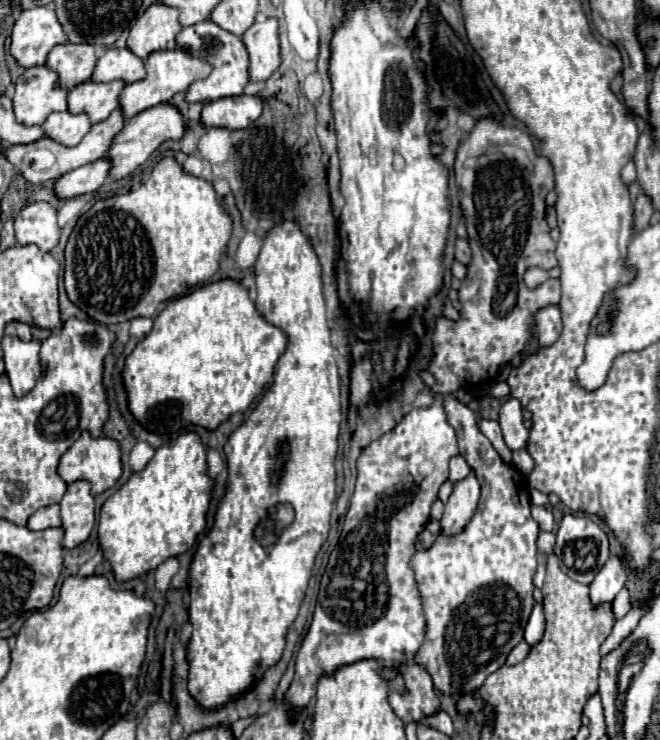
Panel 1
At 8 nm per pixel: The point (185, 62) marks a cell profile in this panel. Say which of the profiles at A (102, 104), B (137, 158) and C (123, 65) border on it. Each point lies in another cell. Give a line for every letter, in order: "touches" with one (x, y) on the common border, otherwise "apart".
A: touches (120, 95)
B: touches (148, 107)
C: touches (140, 79)

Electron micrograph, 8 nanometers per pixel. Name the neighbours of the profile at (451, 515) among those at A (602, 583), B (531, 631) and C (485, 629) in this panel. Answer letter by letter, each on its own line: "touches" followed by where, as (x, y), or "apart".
A: apart
B: apart
C: touches (475, 508)

